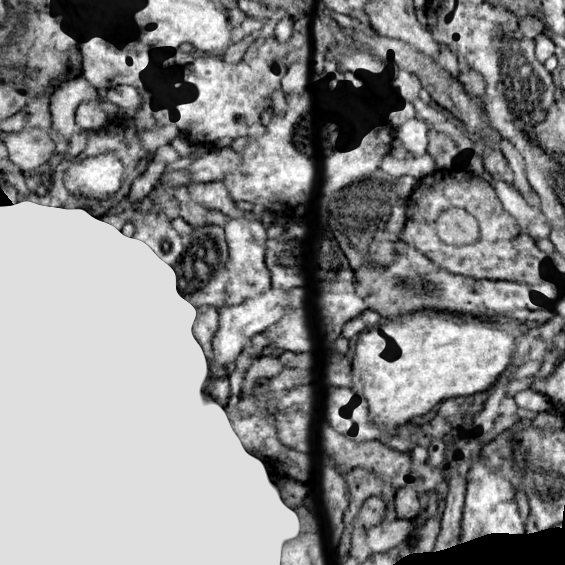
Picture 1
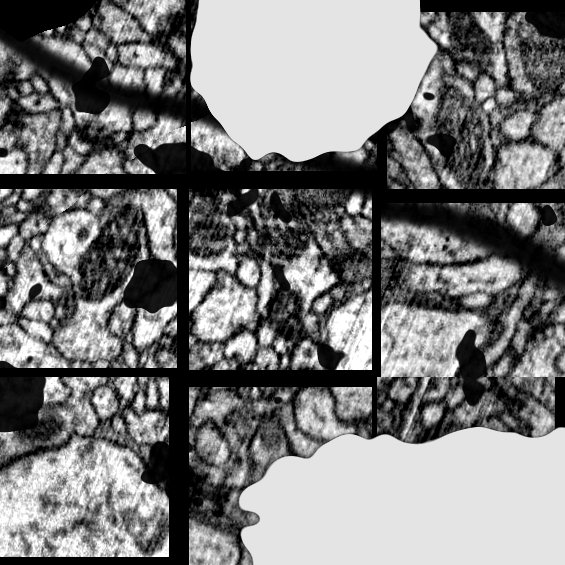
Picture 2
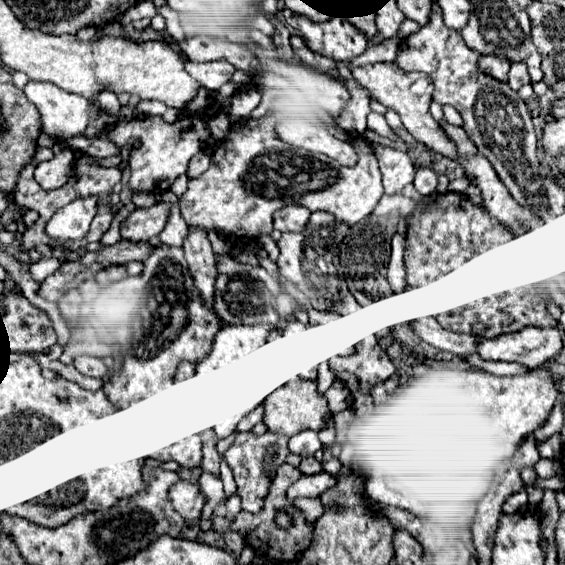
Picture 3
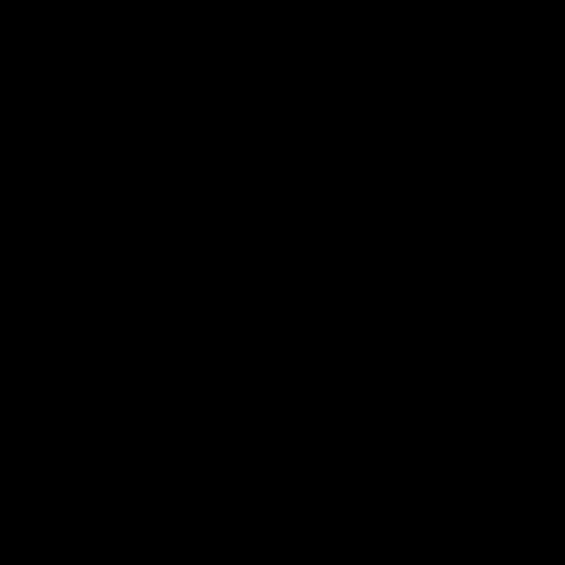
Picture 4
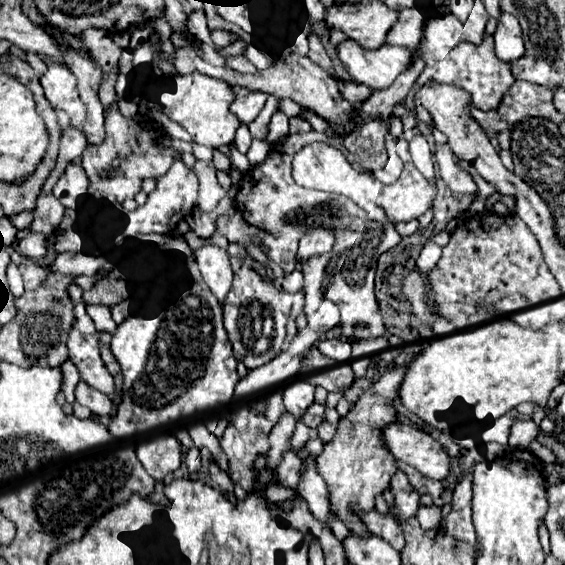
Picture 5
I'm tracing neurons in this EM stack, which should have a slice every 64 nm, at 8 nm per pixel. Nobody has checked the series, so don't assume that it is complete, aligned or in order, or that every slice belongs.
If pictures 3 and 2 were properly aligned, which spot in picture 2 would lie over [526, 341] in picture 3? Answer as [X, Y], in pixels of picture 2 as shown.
[486, 268]

